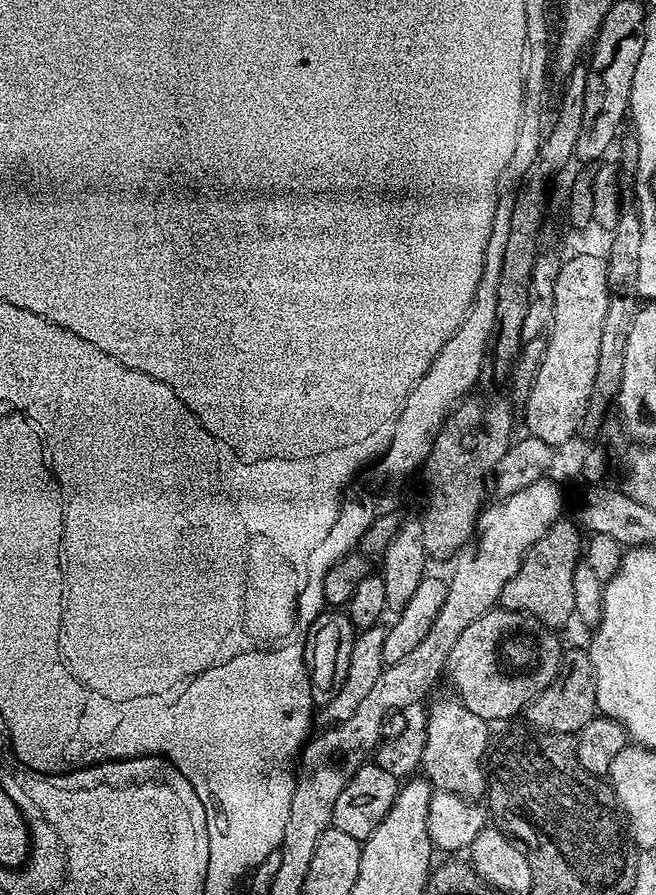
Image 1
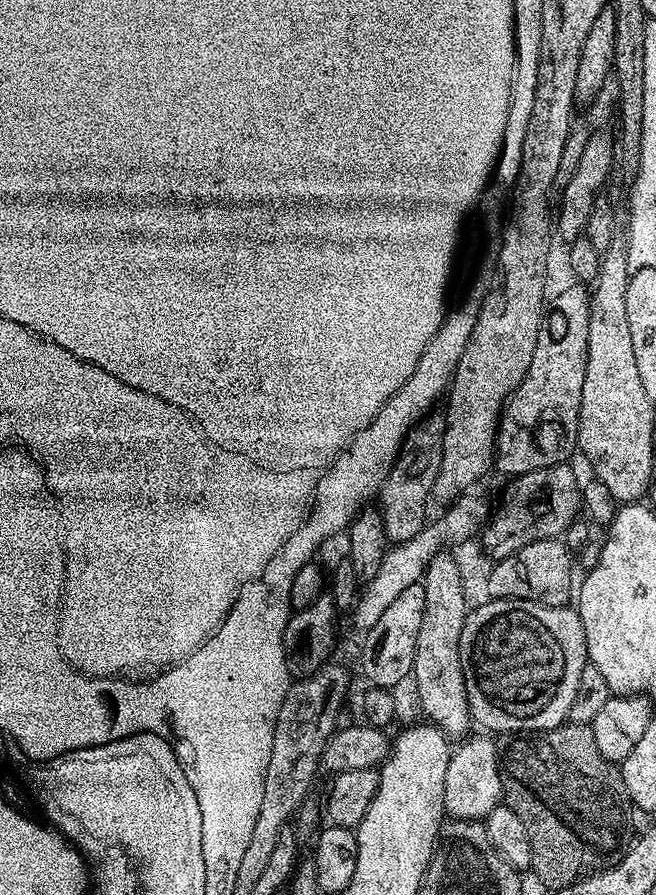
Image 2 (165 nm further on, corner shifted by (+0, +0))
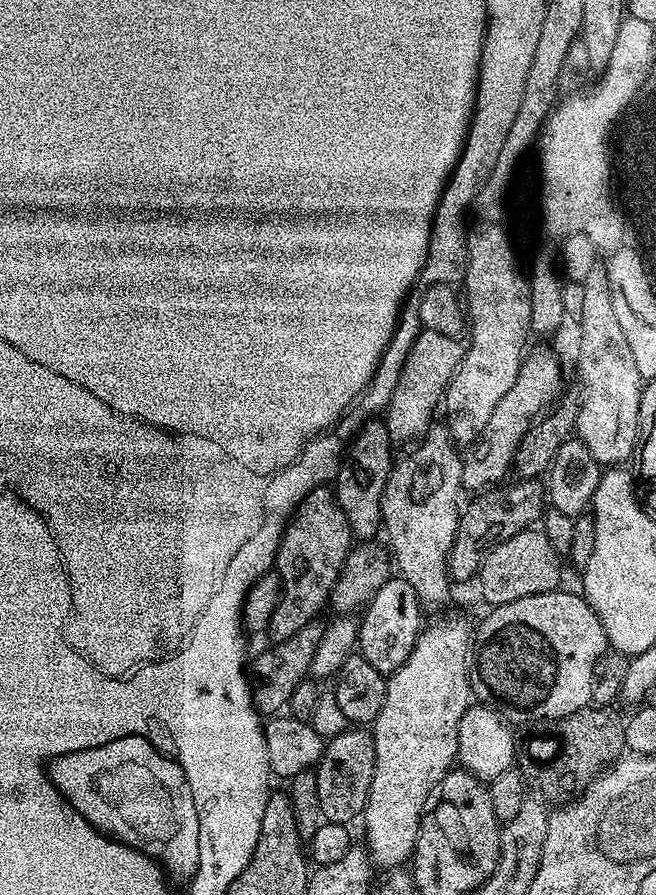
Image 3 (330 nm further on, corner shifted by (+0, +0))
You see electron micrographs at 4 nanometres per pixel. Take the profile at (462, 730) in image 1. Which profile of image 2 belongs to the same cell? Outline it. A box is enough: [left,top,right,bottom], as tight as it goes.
[412,551,473,738]

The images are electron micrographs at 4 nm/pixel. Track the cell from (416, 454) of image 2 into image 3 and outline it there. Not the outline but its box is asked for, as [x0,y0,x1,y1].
[384,331,467,445]

